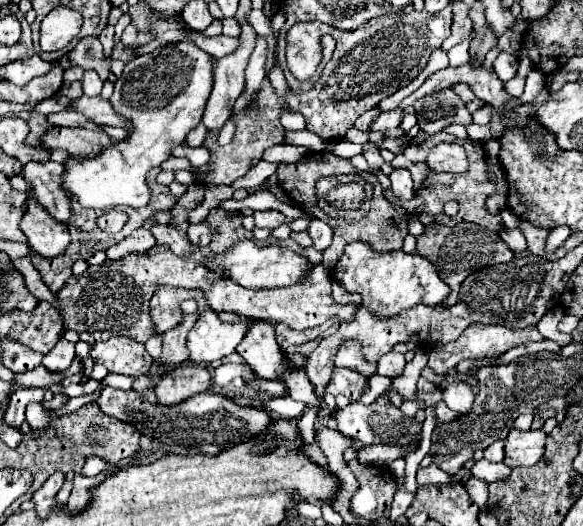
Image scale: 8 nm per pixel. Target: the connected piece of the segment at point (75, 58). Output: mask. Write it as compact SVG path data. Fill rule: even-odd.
M88 36L88 38L80 40L72 52L68 52L66 56L62 56L60 64L64 68L70 68L74 64L76 66L82 66L84 70L92 68L92 70L98 72L98 76L102 80L106 80L108 74L110 74L110 66L102 60L102 44L94 36Z

